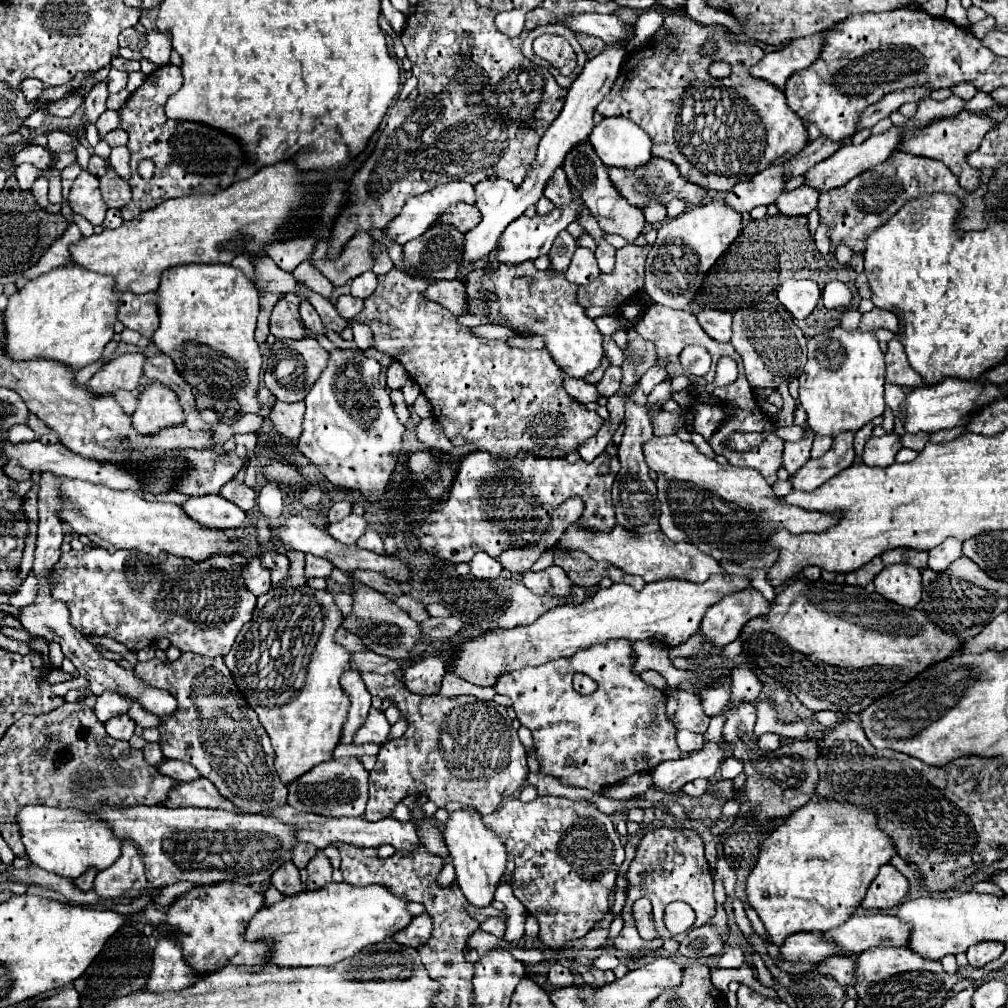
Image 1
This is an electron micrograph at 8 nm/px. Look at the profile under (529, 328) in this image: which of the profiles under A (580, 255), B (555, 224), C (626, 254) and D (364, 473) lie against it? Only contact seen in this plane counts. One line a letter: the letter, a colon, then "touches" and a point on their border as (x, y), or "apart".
A: touches (569, 280)
B: touches (513, 263)
C: touches (577, 299)
D: apart

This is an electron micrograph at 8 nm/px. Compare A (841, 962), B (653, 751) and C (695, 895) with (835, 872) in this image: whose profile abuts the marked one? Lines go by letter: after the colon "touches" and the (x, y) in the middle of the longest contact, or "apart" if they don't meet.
A: apart
B: apart
C: apart

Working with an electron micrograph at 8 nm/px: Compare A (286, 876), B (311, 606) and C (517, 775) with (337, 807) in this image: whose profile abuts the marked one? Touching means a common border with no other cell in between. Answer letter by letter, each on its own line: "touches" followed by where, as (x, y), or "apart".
A: apart
B: touches (309, 770)
C: touches (368, 793)

